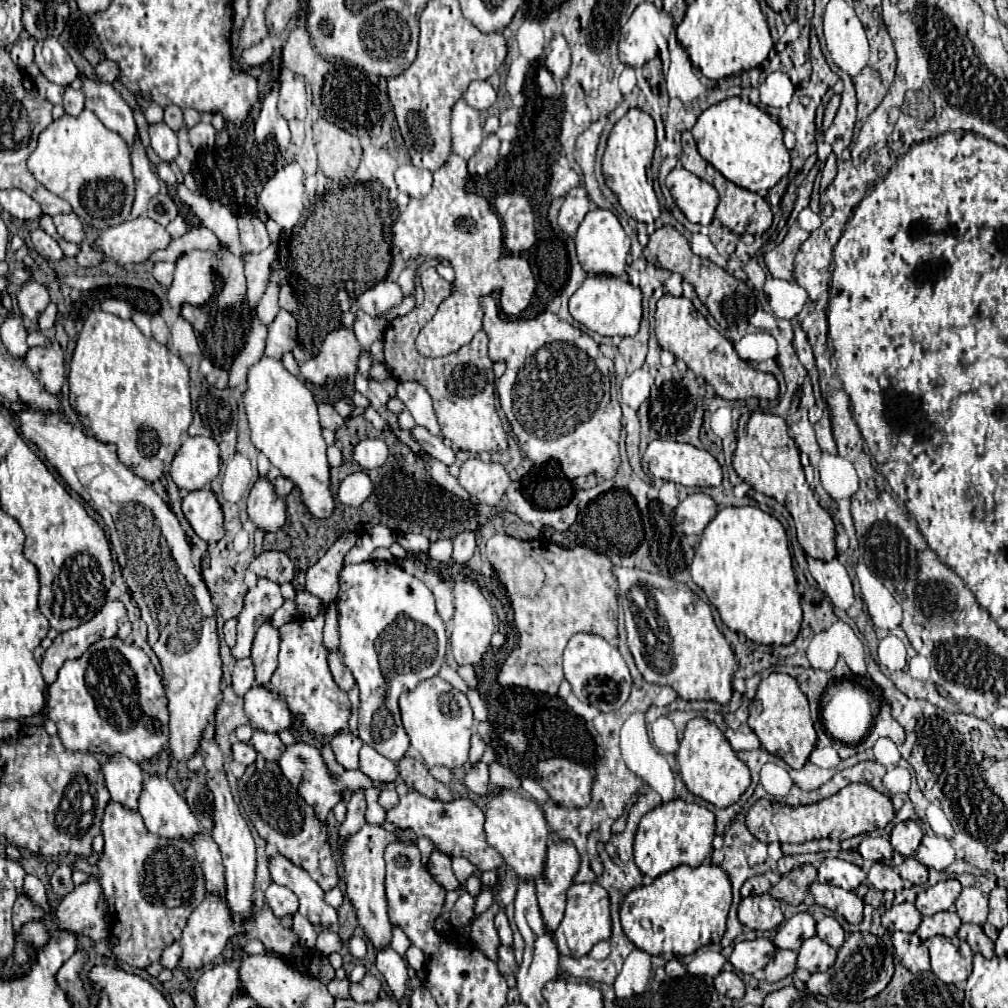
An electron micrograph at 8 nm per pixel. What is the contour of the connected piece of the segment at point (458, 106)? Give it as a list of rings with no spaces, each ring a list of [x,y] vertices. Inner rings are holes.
[[[463,99],[453,105],[451,111],[451,135],[453,135],[453,153],[463,159],[469,159],[483,141],[483,127],[479,113],[471,109]]]

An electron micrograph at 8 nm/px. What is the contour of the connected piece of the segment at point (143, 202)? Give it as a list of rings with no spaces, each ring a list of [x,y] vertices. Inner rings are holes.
[[[139,135],[131,145],[131,161],[133,161],[133,175],[135,175],[135,203],[133,203],[133,217],[147,215],[149,201],[159,193],[159,177],[151,169],[151,163],[145,155],[145,147],[141,145]]]

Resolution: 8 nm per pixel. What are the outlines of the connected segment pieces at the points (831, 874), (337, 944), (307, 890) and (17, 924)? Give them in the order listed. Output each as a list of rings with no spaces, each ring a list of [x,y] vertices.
[[[837,857],[823,859],[817,875],[819,883],[831,883],[847,891],[855,891],[863,883],[863,879],[865,879],[865,871],[861,867]]]
[[[321,929],[319,931],[319,937],[317,937],[317,951],[325,953],[325,955],[331,955],[335,951],[341,951],[341,937],[331,931],[331,929]]]
[[[275,855],[269,857],[269,873],[277,885],[289,887],[299,899],[299,913],[305,915],[317,927],[329,927],[337,923],[337,911],[325,903],[325,891],[319,887],[311,875],[293,865],[287,857]]]
[[[21,893],[13,905],[13,933],[19,935],[23,925],[27,925],[31,921],[43,921],[45,917],[47,917],[45,911],[33,899],[29,899],[27,895]]]

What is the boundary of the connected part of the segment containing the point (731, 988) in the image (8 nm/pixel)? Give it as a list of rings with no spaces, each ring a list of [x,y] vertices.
[[[721,971],[715,977],[715,989],[733,1001],[739,1001],[745,997],[745,983],[733,971]]]

